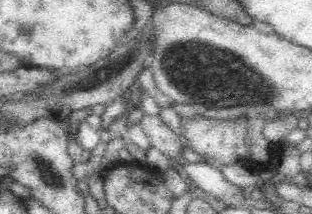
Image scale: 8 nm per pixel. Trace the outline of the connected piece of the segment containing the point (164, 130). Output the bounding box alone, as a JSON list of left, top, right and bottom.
[139,113,189,171]

